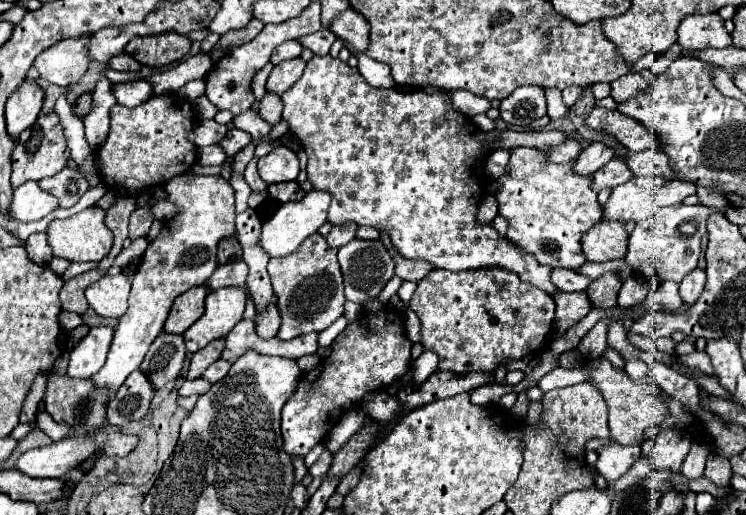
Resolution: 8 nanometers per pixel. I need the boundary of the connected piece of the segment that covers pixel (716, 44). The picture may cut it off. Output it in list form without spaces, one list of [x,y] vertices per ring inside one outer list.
[[[720,14],[686,16],[678,28],[678,44],[682,50],[706,50],[730,46],[730,34]]]

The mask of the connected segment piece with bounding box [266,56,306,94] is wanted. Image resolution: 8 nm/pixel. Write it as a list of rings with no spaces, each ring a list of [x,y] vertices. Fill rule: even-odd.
[[[300,56],[296,60],[286,60],[286,64],[274,66],[274,70],[266,82],[266,90],[276,92],[276,94],[284,94],[302,76],[304,68],[306,68],[306,60]]]

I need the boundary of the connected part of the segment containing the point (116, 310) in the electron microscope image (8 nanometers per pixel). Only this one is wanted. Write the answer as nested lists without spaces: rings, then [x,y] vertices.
[[[104,274],[98,282],[86,288],[86,300],[96,310],[96,314],[108,318],[120,318],[128,308],[126,304],[128,292],[130,292],[130,282],[124,274],[116,276]]]

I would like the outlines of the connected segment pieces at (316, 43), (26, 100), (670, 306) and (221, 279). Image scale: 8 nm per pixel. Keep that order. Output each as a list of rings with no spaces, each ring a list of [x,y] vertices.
[[[322,28],[322,30],[314,32],[314,34],[302,36],[300,44],[306,46],[306,48],[310,48],[314,54],[324,56],[324,54],[328,54],[328,50],[334,44],[334,40],[336,40],[336,36],[332,36],[332,32],[328,28]]]
[[[24,78],[24,84],[6,102],[6,128],[12,138],[32,126],[42,110],[44,90],[36,80]]]
[[[670,280],[662,281],[658,288],[650,290],[646,296],[646,308],[648,312],[656,312],[656,310],[674,312],[682,308],[682,300],[678,296],[678,284]]]
[[[236,260],[224,266],[218,266],[214,274],[208,278],[206,286],[216,290],[222,286],[246,286],[246,276],[248,276],[248,264],[244,260]]]

